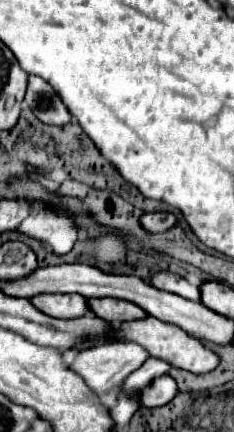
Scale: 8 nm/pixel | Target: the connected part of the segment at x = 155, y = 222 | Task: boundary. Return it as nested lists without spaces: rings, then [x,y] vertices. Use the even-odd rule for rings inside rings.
[[[167,211],[145,213],[141,217],[141,225],[143,225],[143,229],[147,229],[151,233],[163,233],[163,231],[167,231],[167,229],[177,225],[177,217],[173,213],[167,213]]]

